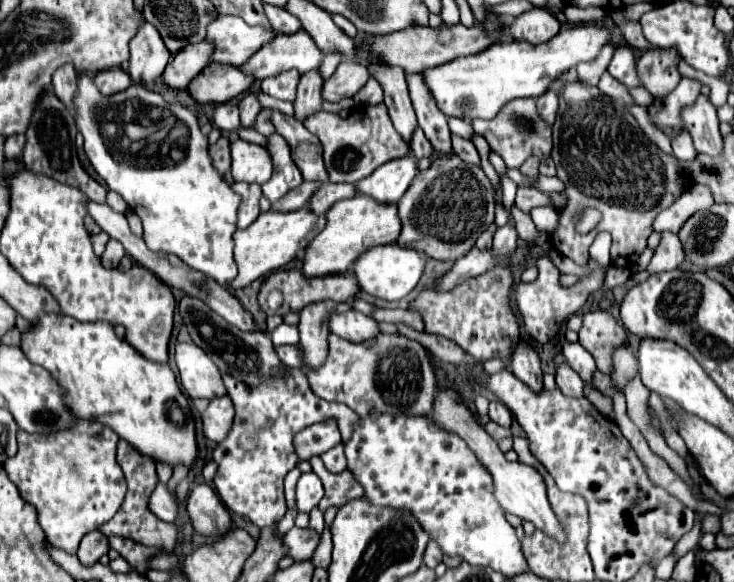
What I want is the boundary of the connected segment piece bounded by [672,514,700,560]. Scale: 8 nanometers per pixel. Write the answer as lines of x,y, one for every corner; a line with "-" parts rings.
696,514
696,524
694,524
694,528
676,542
676,546
674,546
674,550
672,550
674,558
676,558
676,560
682,558
692,546
696,546
696,544
698,544
698,536
700,536
700,524
698,524
698,514

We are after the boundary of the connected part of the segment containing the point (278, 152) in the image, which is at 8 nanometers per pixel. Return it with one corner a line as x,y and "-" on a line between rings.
280,134
268,136
266,146
272,156
272,166
274,166
276,174
272,174
272,178
266,184
262,184
262,196
268,198
270,204
274,204
286,192
300,186
304,178
302,178
298,166
294,164
294,160
290,158
290,148

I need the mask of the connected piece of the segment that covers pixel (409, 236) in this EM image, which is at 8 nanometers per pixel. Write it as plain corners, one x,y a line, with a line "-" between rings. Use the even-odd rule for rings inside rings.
456,154
438,156
432,166
416,176
408,192
398,202
402,234
398,244
424,252
442,262
454,262
466,256
478,236
494,222
494,188
480,166
460,160

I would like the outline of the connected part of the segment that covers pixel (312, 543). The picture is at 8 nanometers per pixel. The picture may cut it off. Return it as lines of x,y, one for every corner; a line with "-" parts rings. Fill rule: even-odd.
292,528
284,536
284,546
288,548
286,556
290,556
294,562
310,560
318,542
320,542
320,534
308,530
308,528
304,528
304,530
302,528

